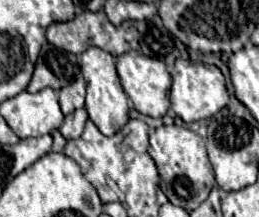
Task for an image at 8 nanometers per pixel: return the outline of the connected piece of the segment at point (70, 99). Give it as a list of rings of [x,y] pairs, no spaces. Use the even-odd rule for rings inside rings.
[[[82,75],[77,76],[67,87],[59,91],[59,101],[61,101],[61,111],[69,115],[71,111],[79,109],[85,105],[86,82]]]

